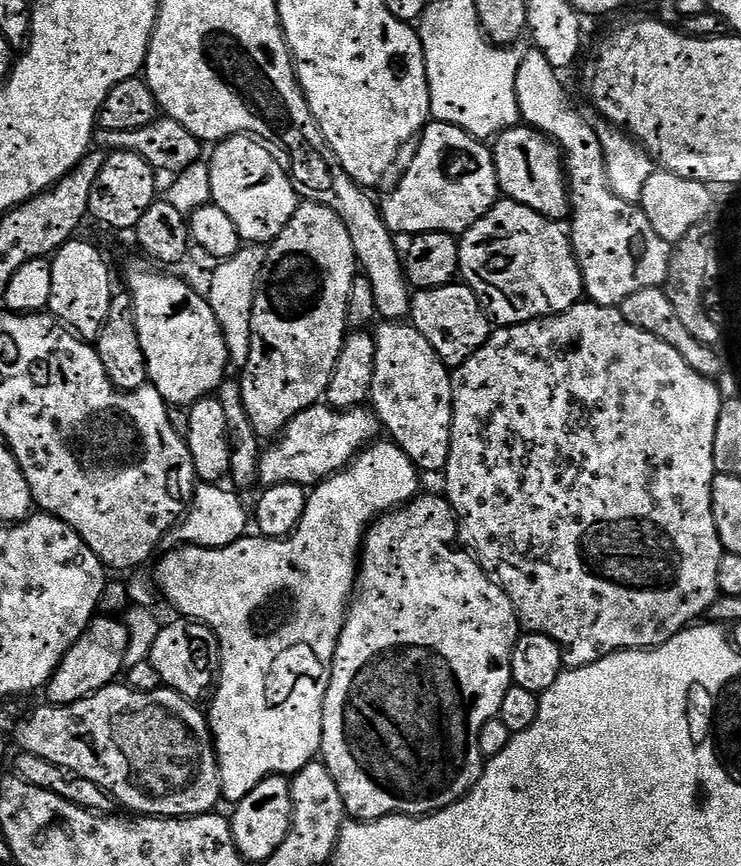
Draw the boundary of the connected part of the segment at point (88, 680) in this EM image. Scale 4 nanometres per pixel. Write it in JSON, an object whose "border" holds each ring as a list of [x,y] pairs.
{"border":[[[103,614],[97,615],[88,628],[81,634],[74,646],[60,659],[56,671],[52,673],[51,680],[46,685],[48,692],[47,703],[73,704],[87,696],[93,696],[98,690],[117,683],[116,676],[125,671],[126,646],[128,645],[128,626],[123,619],[109,618]]]}

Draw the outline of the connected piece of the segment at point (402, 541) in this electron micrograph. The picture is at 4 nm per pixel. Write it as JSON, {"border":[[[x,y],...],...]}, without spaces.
{"border":[[[417,495],[415,500],[409,500],[407,504],[384,513],[380,519],[372,521],[365,531],[362,551],[358,557],[358,575],[346,608],[342,634],[338,638],[332,663],[332,677],[324,699],[324,741],[320,743],[322,763],[338,782],[347,815],[360,822],[381,820],[387,816],[428,816],[431,812],[449,808],[466,796],[479,782],[486,763],[484,755],[478,750],[478,730],[482,730],[486,722],[499,717],[502,698],[506,698],[506,690],[513,687],[512,651],[522,635],[516,607],[512,605],[504,589],[480,567],[480,561],[471,551],[452,545],[458,540],[456,512],[452,505],[443,495],[424,495]]]}

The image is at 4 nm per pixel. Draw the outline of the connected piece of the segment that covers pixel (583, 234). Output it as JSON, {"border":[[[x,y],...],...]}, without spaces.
{"border":[[[525,51],[516,75],[518,116],[527,127],[543,132],[560,148],[571,196],[570,239],[584,279],[584,296],[591,303],[614,308],[630,294],[638,294],[638,290],[663,285],[672,248],[654,234],[654,226],[650,226],[650,218],[646,218],[639,204],[628,204],[614,194],[607,180],[600,132],[586,121],[576,120],[575,106],[560,96],[560,76],[546,54]]]}

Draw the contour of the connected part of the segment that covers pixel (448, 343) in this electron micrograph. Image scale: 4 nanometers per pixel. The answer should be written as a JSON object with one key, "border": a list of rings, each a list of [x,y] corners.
{"border":[[[463,282],[413,291],[410,323],[418,330],[418,334],[422,334],[422,338],[426,338],[426,342],[430,342],[430,346],[434,346],[441,360],[449,366],[467,362],[494,331],[490,317],[480,305],[474,290]]]}

